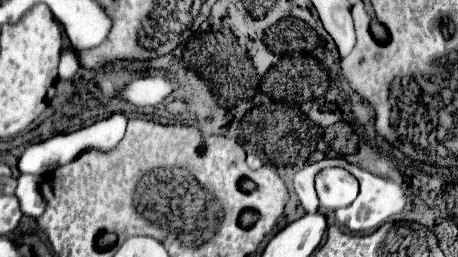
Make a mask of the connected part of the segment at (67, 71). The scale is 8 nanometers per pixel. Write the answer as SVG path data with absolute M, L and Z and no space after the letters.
M67 50L61 54L61 72L59 72L59 78L61 80L69 80L75 76L75 72L79 70L77 66L77 56L73 50Z

